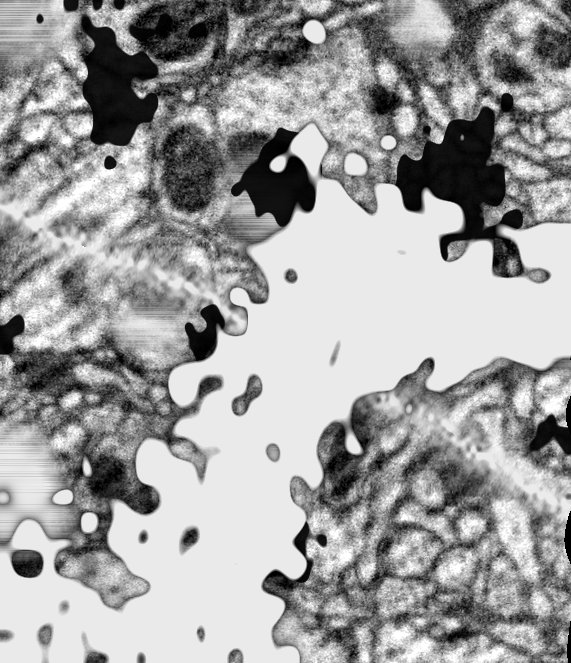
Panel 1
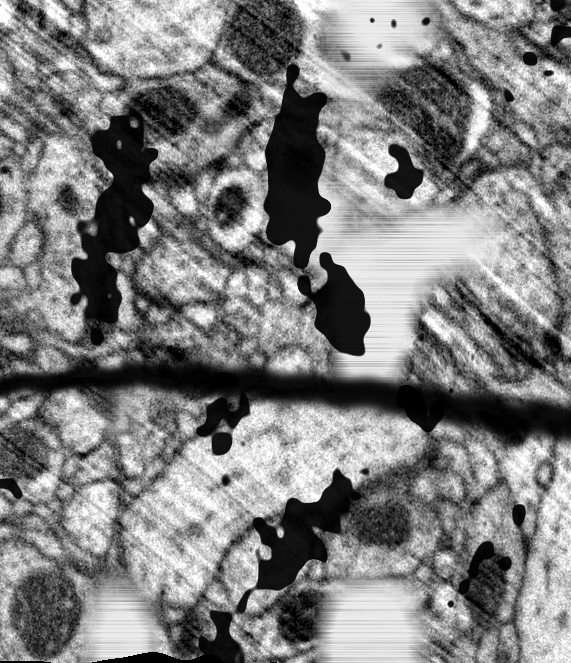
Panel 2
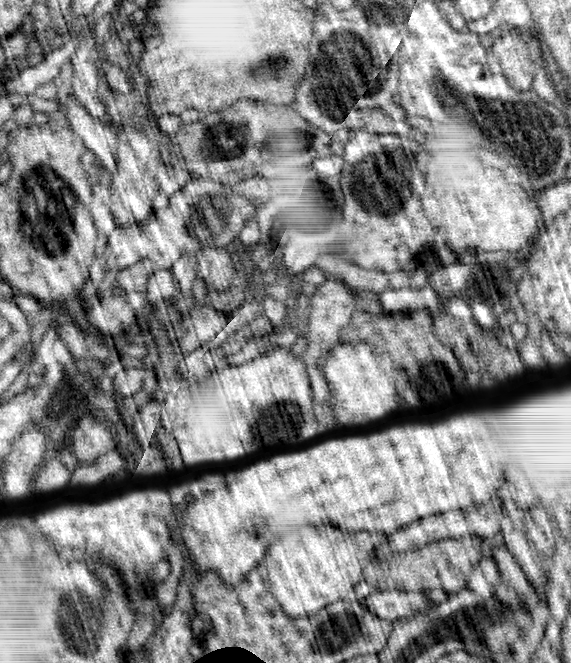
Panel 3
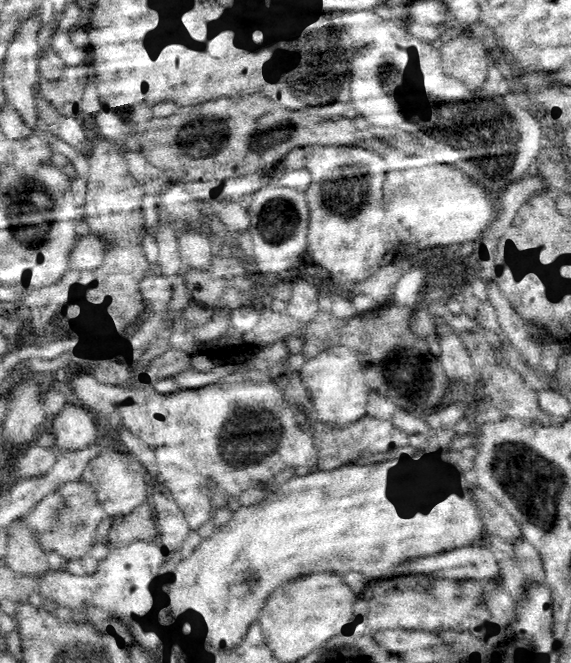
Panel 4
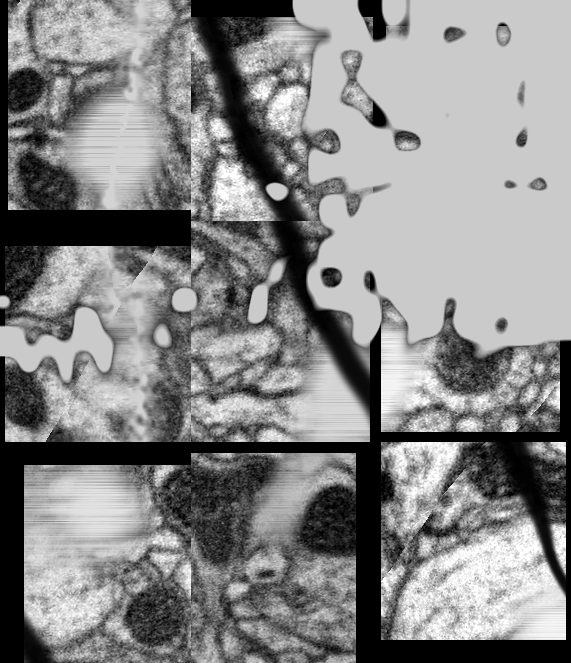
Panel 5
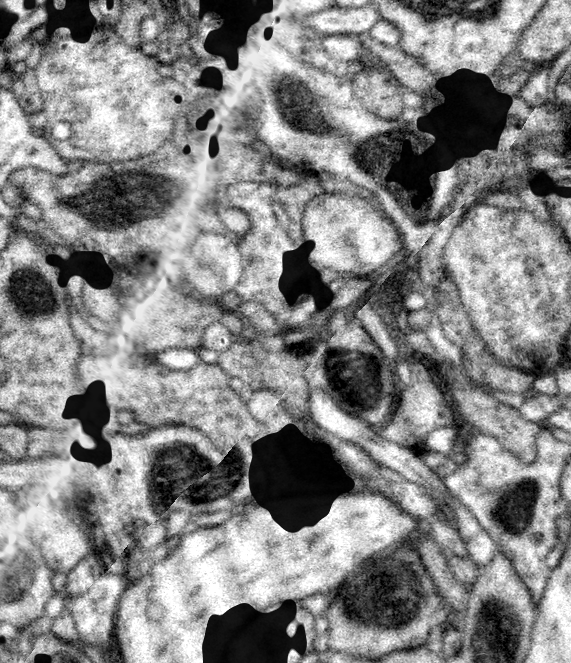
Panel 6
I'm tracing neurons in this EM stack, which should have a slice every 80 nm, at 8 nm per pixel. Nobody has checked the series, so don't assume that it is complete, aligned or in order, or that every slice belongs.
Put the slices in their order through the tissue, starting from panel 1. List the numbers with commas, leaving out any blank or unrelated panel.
1, 3, 4, 2, 6, 5

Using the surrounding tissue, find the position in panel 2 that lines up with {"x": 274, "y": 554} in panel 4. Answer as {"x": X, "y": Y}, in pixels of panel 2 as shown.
{"x": 235, "y": 490}

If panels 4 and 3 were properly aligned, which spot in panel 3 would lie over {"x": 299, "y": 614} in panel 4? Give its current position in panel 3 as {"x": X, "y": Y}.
{"x": 305, "y": 572}

